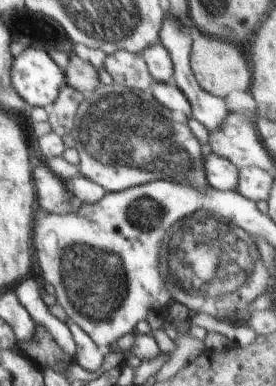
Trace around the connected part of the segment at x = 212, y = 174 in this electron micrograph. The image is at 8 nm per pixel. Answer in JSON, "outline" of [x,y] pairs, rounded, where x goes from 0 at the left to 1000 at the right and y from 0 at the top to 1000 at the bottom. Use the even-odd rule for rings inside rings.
{"outline":[[[786,399],[743,404],[743,451],[736,464],[746,479],[804,495],[859,495],[866,482],[866,435],[819,409]]]}

